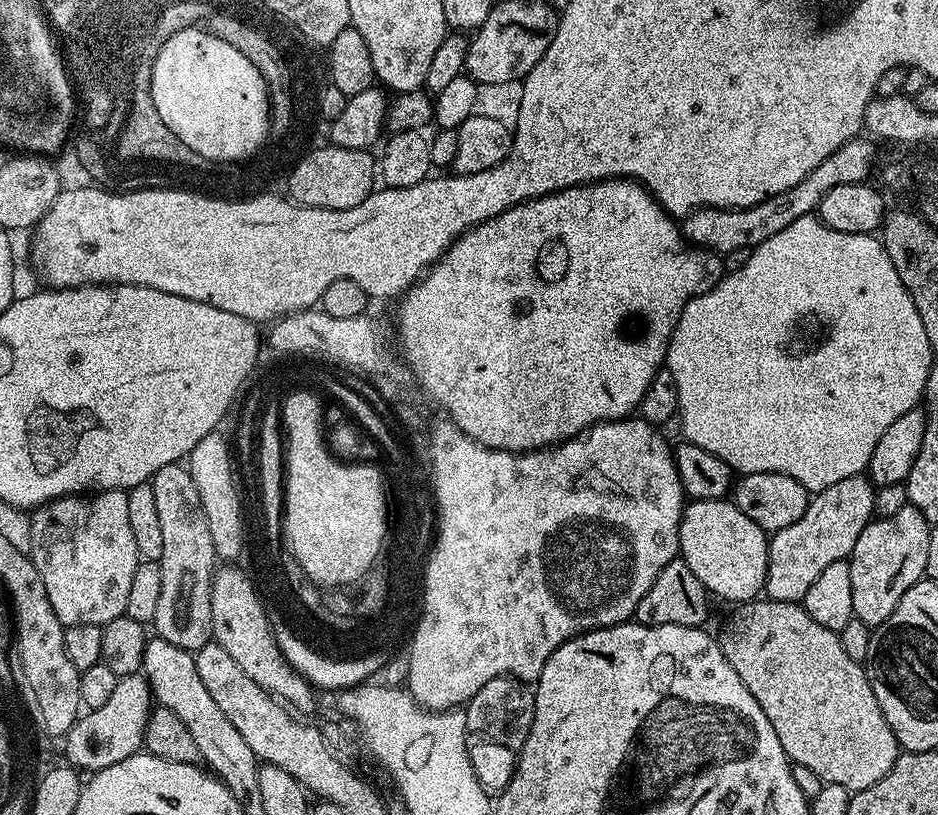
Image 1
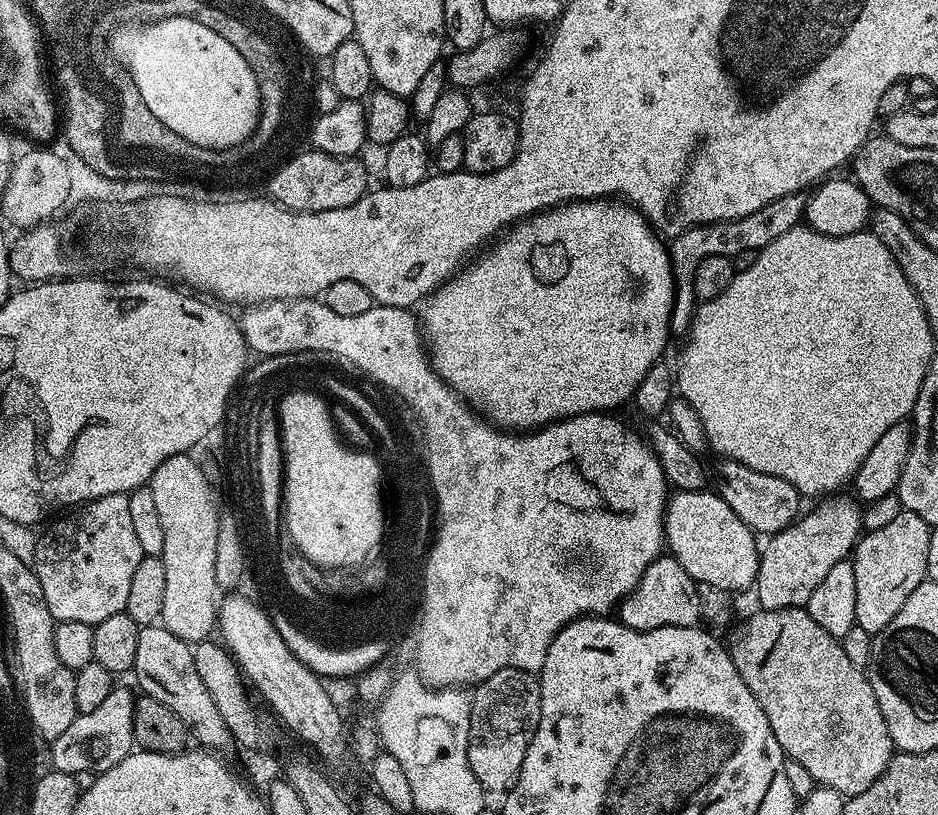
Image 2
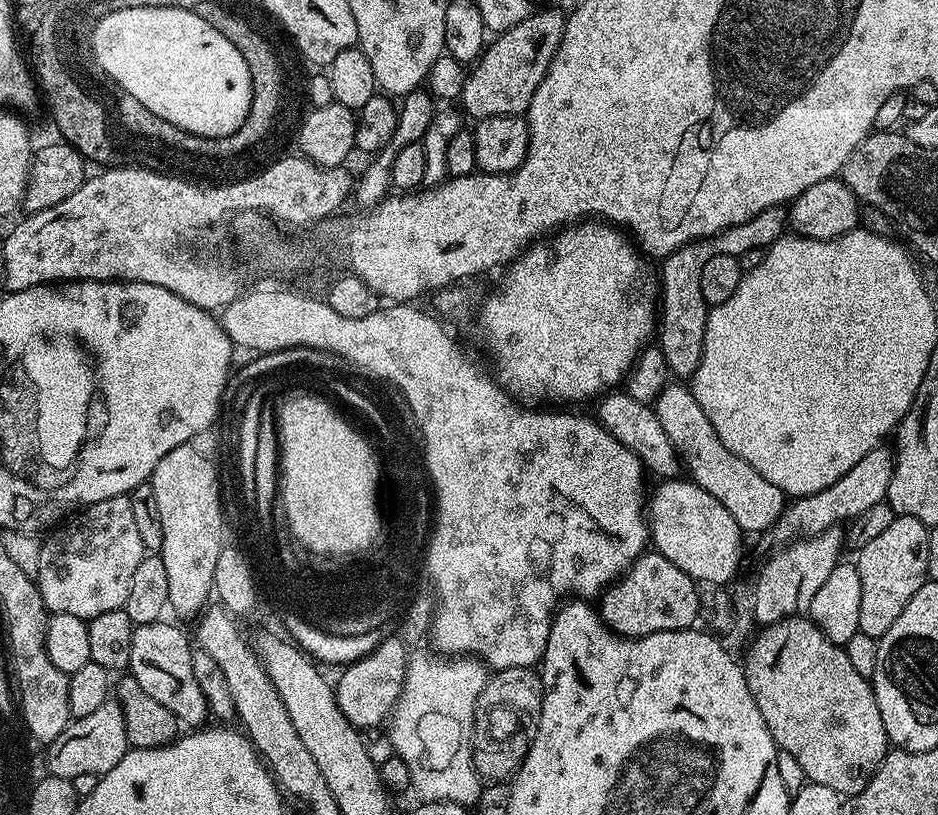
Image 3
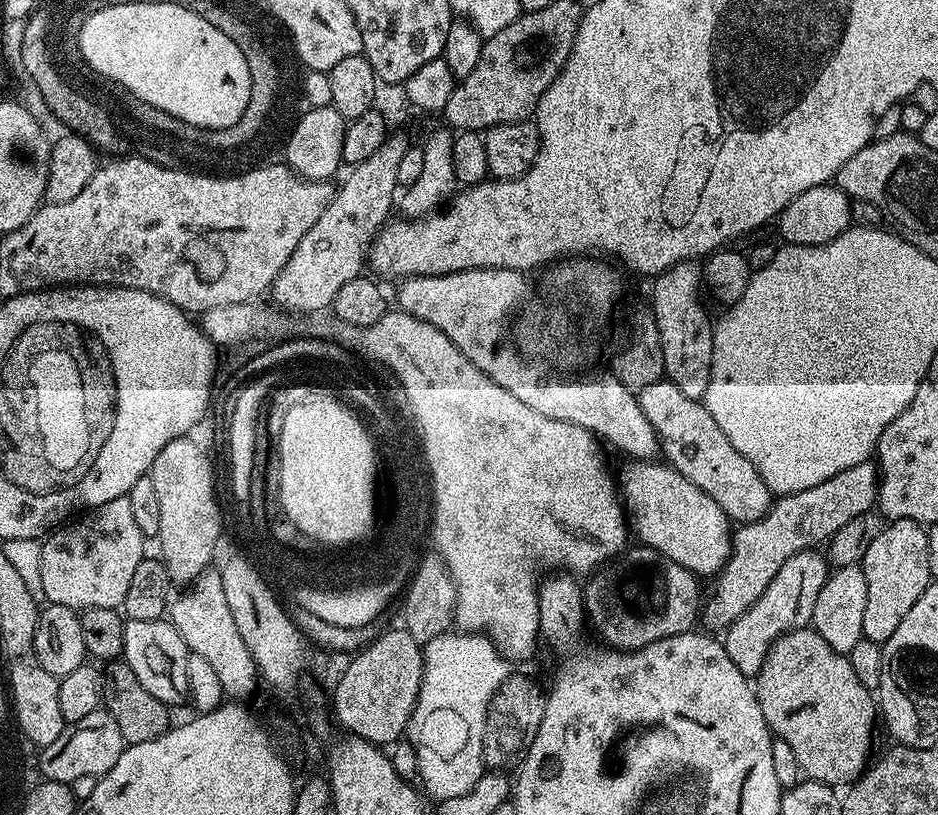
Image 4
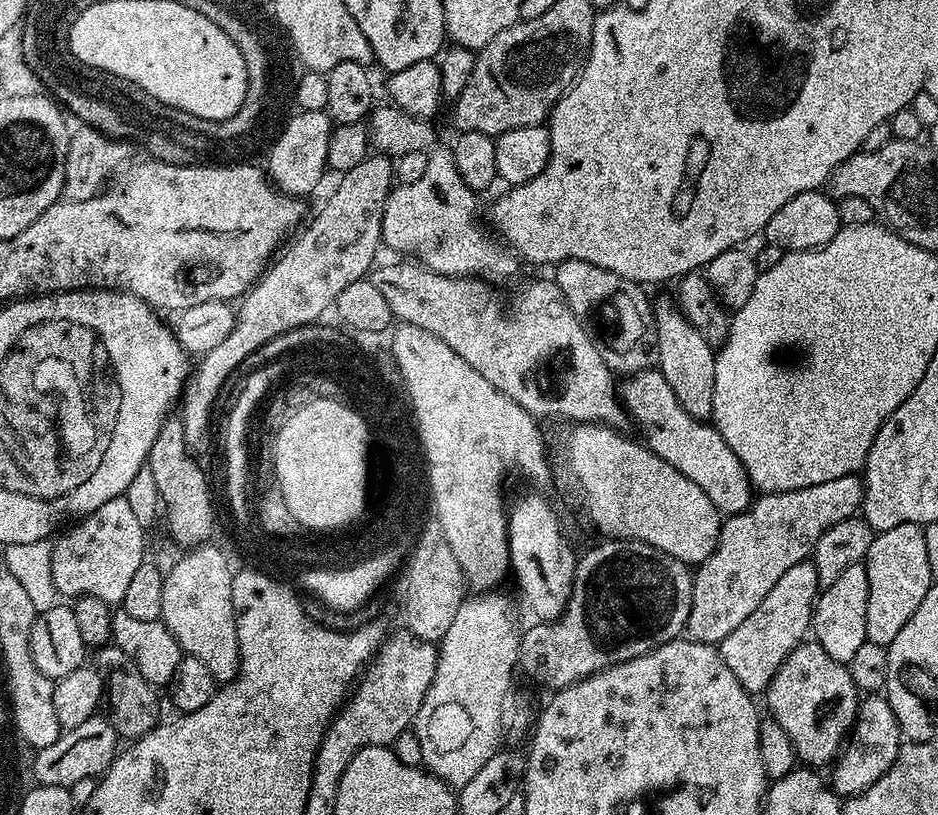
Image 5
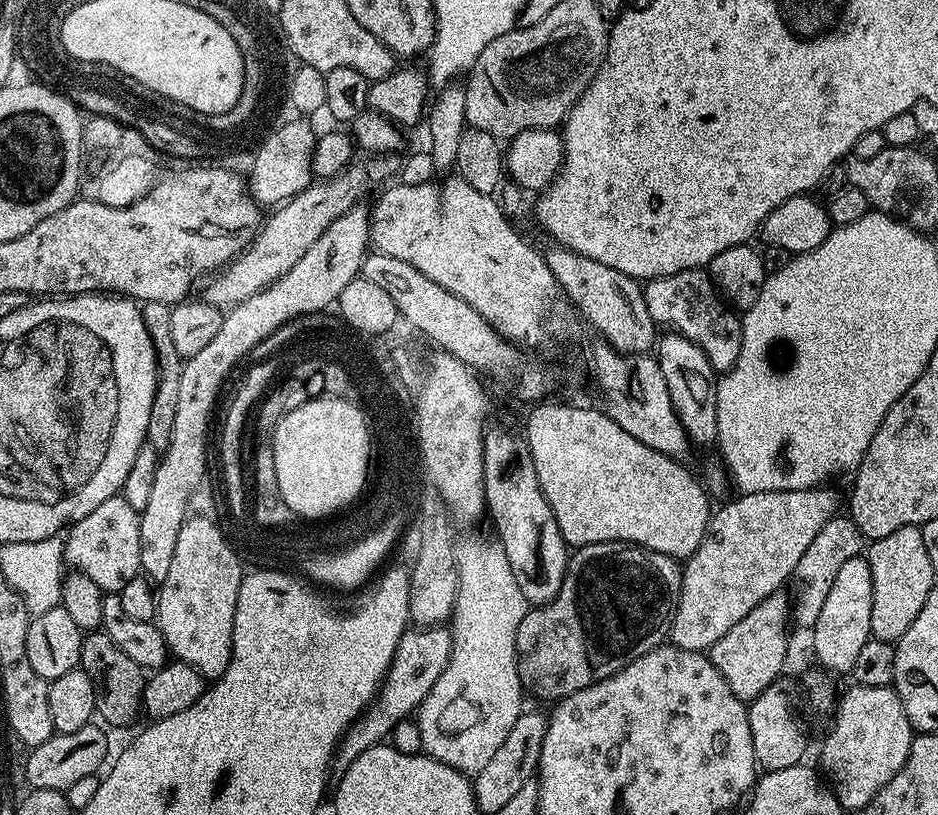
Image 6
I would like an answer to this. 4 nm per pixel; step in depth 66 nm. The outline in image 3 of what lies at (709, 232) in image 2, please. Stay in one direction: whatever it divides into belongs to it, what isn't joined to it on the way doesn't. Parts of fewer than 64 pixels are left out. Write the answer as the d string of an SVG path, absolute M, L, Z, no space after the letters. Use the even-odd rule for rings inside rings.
M787 207L767 208L762 210L762 214L750 218L750 222L738 222L738 226L730 226L705 240L683 244L669 256L663 257L661 264L664 265L658 268L658 347L673 377L691 378L698 370L702 358L702 342L710 307L702 294L702 266L713 263L717 258L737 258L748 250L766 250L775 240L785 235L788 227Z

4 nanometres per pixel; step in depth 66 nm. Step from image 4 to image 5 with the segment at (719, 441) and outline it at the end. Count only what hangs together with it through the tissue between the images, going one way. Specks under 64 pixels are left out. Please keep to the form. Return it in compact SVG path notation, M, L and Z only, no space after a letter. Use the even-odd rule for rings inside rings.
M658 370L637 373L622 388L622 404L627 415L640 423L644 431L643 443L662 462L670 462L674 470L686 474L710 502L714 502L717 512L725 517L737 516L748 509L754 499L754 489L748 481L748 471L742 466L738 454L726 446L722 434L711 423L695 420L674 398L670 382Z

